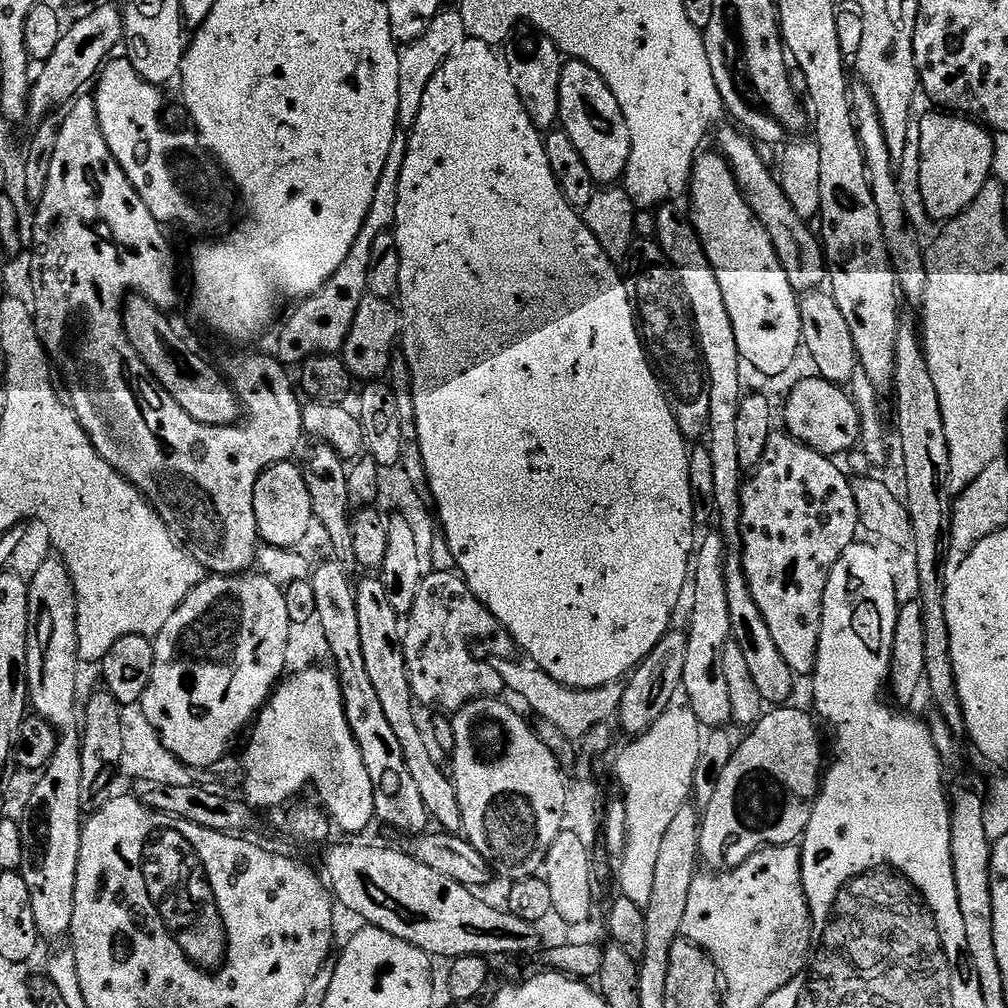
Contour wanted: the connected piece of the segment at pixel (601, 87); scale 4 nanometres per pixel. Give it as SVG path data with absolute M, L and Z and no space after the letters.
M569 59L561 67L558 124L566 134L570 134L570 142L574 142L578 154L582 154L597 185L612 186L623 177L632 153L630 130L626 126L622 106L618 106L618 98L614 98L610 86L602 74L594 70L594 66L586 66L586 62L581 60Z

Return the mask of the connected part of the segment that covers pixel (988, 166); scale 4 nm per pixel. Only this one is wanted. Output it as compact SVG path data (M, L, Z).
M942 110L926 113L916 137L921 152L920 188L929 215L946 222L963 210L988 183L994 167L993 135L980 123Z

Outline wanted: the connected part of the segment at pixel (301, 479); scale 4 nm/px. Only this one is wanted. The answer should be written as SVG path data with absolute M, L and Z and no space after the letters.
M292 460L271 464L254 486L254 518L258 522L260 539L270 548L297 549L313 517L310 490L305 469Z

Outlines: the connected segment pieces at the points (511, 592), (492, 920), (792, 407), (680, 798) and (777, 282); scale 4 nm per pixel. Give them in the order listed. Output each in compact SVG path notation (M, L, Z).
M467 38L460 46L454 47L453 52L441 62L440 68L430 78L426 92L422 95L421 112L407 135L408 152L405 154L405 161L402 162L401 177L398 178L397 216L394 225L398 258L400 259L398 311L402 329L402 351L408 360L409 370L412 372L417 438L421 446L422 462L425 463L428 475L427 491L432 492L432 500L436 503L434 512L438 517L443 539L447 540L450 554L454 554L456 568L470 586L470 590L488 607L490 614L494 614L494 618L498 618L498 622L502 622L502 626L515 640L523 655L536 667L541 668L546 674L550 674L550 678L554 678L559 684L577 690L605 688L608 684L621 683L625 677L636 671L638 665L652 653L658 646L658 642L662 642L662 638L673 627L672 615L675 614L676 607L680 604L680 595L683 592L685 595L686 589L689 587L690 569L694 564L694 549L698 544L698 529L694 522L690 470L688 469L690 448L684 435L678 430L678 422L668 404L667 396L664 395L664 386L653 369L652 361L648 359L642 333L638 327L638 317L626 294L625 277L622 272L620 276L619 270L616 269L619 267L604 253L602 246L598 246L598 238L594 238L594 234L590 234L590 230L584 225L583 215L577 209L572 208L570 202L566 202L566 198L562 198L562 190L558 190L554 170L550 170L550 162L546 162L544 136L541 129L536 128L534 122L530 122L530 114L526 114L526 106L522 106L522 98L518 98L518 86L514 86L514 78L510 78L510 66L493 45Z
M350 842L331 846L325 849L324 856L327 883L337 903L360 916L363 923L394 934L434 958L446 960L541 951L539 925L494 908L473 889L426 866L411 853Z
M812 374L788 396L788 413L784 420L787 431L795 440L808 444L815 452L823 452L829 458L839 457L839 452L848 452L857 447L862 436L860 409L851 395L841 385L832 384L829 380L820 379Z
M673 706L631 743L616 764L616 776L624 791L624 818L628 822L628 846L620 868L618 892L645 909L654 887L654 865L658 863L662 836L693 795L692 783L702 751L702 725L691 708Z
M701 151L692 161L690 219L696 226L710 266L718 274L718 286L722 286L726 311L730 314L730 322L734 322L734 338L738 338L741 361L764 376L780 376L783 372L791 370L796 355L801 355L802 352L800 300L790 286L790 278L786 278L782 270L778 254L770 242L770 234L766 234L762 222L750 210L746 198L741 194L732 168L725 162L723 156L712 152Z

